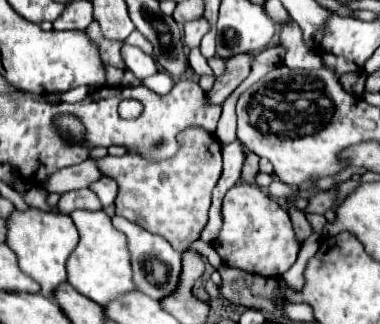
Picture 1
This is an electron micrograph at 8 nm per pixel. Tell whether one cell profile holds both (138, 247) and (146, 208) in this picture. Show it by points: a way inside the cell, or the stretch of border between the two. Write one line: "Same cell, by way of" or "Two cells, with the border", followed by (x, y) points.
Two cells, with the border (116, 215), (138, 224), (147, 232), (151, 232), (151, 234), (162, 236), (177, 252), (182, 253)

